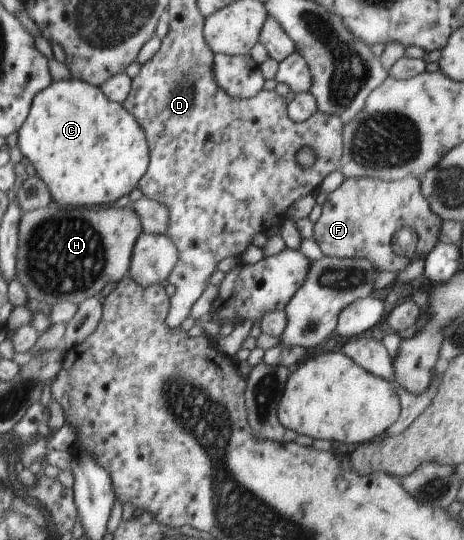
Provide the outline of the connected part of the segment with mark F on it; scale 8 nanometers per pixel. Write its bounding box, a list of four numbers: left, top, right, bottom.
[312,177,443,273]

